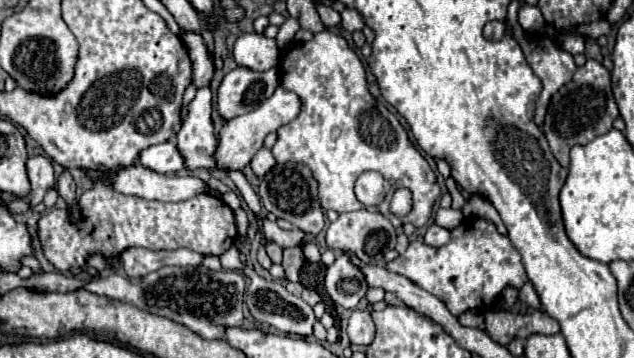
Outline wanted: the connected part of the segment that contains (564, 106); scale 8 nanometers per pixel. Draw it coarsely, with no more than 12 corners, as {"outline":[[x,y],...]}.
{"outline":[[588,60],[550,100],[544,136],[570,148],[612,128],[610,72]]}

